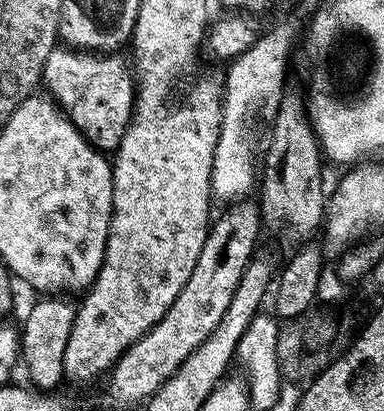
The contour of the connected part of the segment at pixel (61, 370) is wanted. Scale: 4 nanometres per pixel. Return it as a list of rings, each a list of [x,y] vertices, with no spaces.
[[[42,295],[37,299],[39,301],[27,311],[26,318],[20,324],[20,365],[26,368],[25,380],[33,388],[52,391],[66,377],[64,351],[68,347],[68,335],[72,335],[76,305],[75,302],[66,301],[70,299],[62,295]]]

